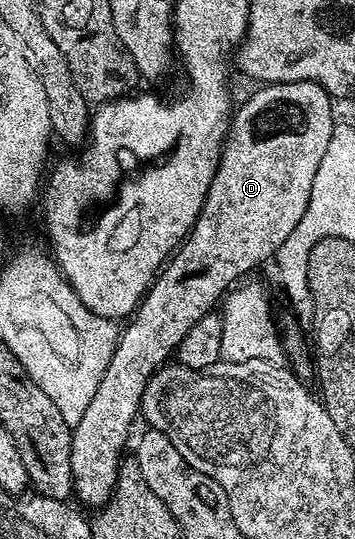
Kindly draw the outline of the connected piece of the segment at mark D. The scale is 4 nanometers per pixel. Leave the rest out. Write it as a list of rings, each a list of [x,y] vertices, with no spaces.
[[[294,81],[293,83],[270,83],[261,86],[260,91],[256,91],[244,104],[235,108],[232,122],[228,124],[228,135],[224,139],[224,152],[220,154],[220,164],[214,175],[214,181],[210,185],[210,189],[206,193],[206,201],[202,205],[202,209],[198,213],[196,223],[192,230],[188,232],[184,242],[176,248],[174,254],[164,264],[159,275],[152,280],[152,286],[145,293],[144,298],[140,301],[140,306],[132,312],[127,320],[128,328],[119,335],[112,347],[112,356],[110,357],[110,365],[106,365],[106,373],[102,373],[102,377],[98,381],[98,389],[94,389],[94,397],[90,401],[90,405],[86,405],[86,414],[82,416],[82,421],[78,421],[78,425],[72,428],[72,452],[70,453],[70,465],[72,466],[72,486],[74,488],[75,498],[81,499],[86,506],[91,509],[99,509],[108,502],[112,496],[112,489],[115,487],[122,460],[125,458],[124,446],[128,443],[128,434],[132,431],[132,422],[136,419],[136,414],[139,416],[142,411],[144,402],[144,394],[148,388],[150,377],[154,377],[154,373],[159,371],[161,367],[169,362],[168,359],[177,354],[182,337],[186,337],[186,333],[190,333],[190,329],[194,329],[194,325],[198,325],[198,321],[202,321],[204,315],[209,314],[213,310],[212,307],[221,302],[227,296],[230,288],[233,285],[239,284],[243,275],[251,273],[255,267],[260,267],[264,262],[271,260],[276,254],[276,250],[282,245],[282,241],[286,241],[286,237],[290,237],[290,233],[294,233],[294,228],[297,227],[298,221],[302,221],[302,213],[306,213],[306,205],[310,201],[310,185],[314,185],[314,173],[318,173],[318,164],[322,162],[322,156],[326,153],[326,145],[330,145],[330,137],[332,136],[332,128],[334,126],[334,118],[332,119],[332,103],[334,104],[333,96],[328,94],[326,89],[322,89],[322,85],[318,85],[314,81]]]

